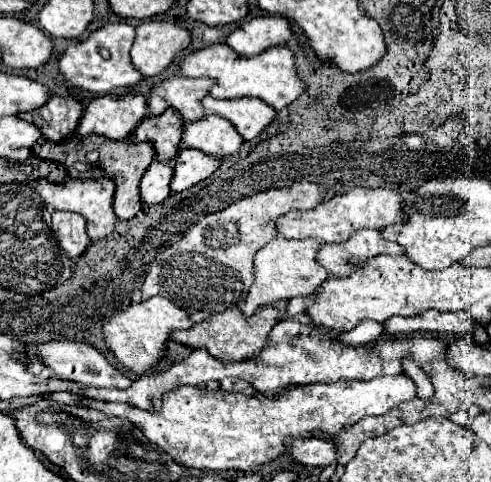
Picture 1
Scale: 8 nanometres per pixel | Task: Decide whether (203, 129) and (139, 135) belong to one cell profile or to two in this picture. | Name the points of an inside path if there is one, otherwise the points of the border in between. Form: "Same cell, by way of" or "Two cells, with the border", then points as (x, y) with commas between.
Two cells, with the border (182, 146), (181, 141), (183, 138), (183, 127), (185, 123)

